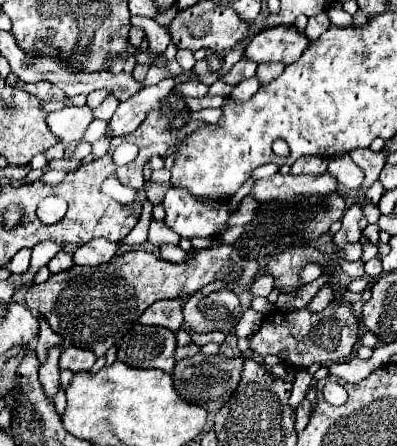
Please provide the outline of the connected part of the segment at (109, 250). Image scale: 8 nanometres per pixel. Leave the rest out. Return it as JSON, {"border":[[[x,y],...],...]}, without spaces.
{"border":[[[95,238],[87,244],[83,244],[73,256],[75,256],[75,264],[79,266],[101,266],[111,262],[111,258],[117,254],[119,250],[119,242],[111,242],[105,238]]]}

